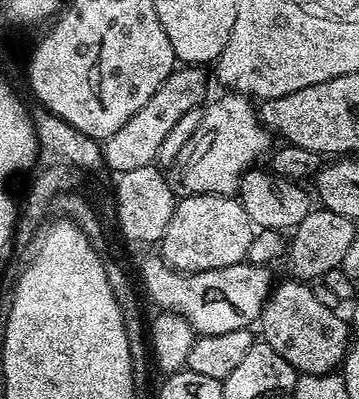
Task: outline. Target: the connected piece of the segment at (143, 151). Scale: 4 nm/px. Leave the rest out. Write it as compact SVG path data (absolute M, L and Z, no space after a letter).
M180 66L177 67L158 86L154 98L146 102L127 122L118 126L114 134L107 136L102 141L102 160L105 165L109 164L113 168L113 173L119 174L126 170L138 170L138 166L146 166L156 160L158 146L162 146L162 141L166 139L166 134L186 114L189 110L201 107L205 103L204 95L208 92L208 76L203 67L200 66Z

